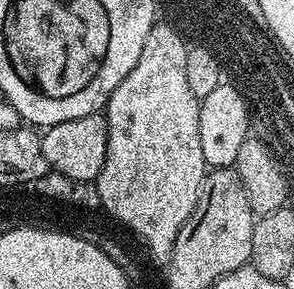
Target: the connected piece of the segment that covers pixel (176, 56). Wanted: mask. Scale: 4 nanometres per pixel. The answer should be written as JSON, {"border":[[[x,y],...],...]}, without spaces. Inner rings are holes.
{"border":[[[154,23],[151,31],[147,35],[147,43],[143,43],[143,51],[139,54],[139,63],[135,63],[135,67],[131,67],[131,75],[127,75],[127,79],[123,79],[123,83],[119,83],[119,87],[115,87],[115,91],[109,96],[109,102],[106,103],[103,110],[105,114],[105,122],[107,123],[107,159],[103,163],[103,171],[97,176],[96,187],[101,197],[100,208],[109,212],[117,221],[122,221],[135,236],[141,237],[143,244],[149,248],[149,253],[155,260],[161,263],[168,263],[171,259],[171,251],[175,251],[175,235],[179,235],[179,227],[183,227],[183,223],[187,223],[187,219],[191,215],[191,211],[195,207],[195,203],[199,199],[199,191],[201,184],[207,172],[207,166],[203,159],[203,147],[199,147],[199,111],[201,103],[199,98],[191,91],[191,87],[187,87],[187,53],[185,44],[177,41],[177,37],[173,37],[173,33],[169,33],[169,26],[166,23]]]}

